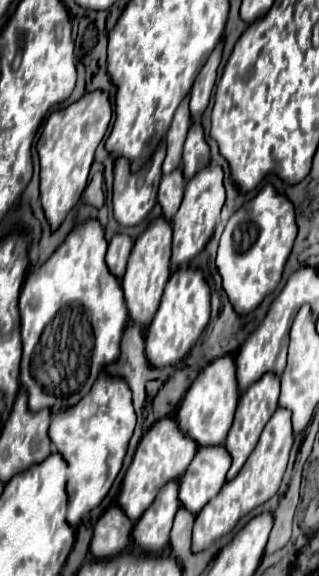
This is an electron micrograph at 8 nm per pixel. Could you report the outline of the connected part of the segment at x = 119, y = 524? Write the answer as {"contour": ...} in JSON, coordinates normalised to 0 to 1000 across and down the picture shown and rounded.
{"contour":[[[345,878],[295,913],[295,934],[282,958],[295,969],[351,969],[376,962],[401,941],[420,906],[389,892],[376,878]]]}

